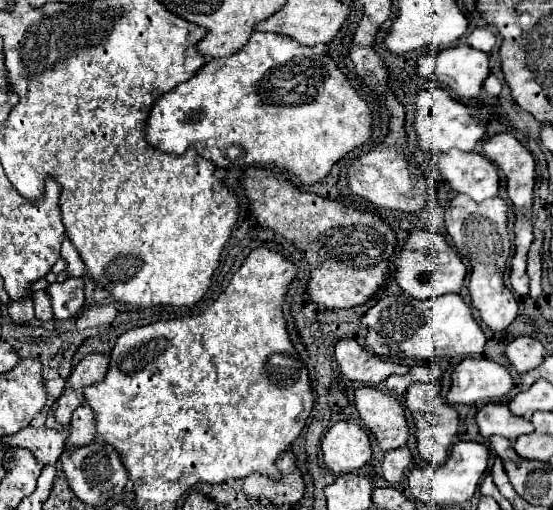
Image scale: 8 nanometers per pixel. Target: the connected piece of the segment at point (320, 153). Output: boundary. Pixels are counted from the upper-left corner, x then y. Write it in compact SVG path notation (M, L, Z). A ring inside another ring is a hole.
M255 31L239 53L225 59L211 59L191 77L191 81L161 95L149 113L145 137L153 147L165 153L181 155L193 145L201 157L213 161L217 167L231 167L233 163L275 167L281 171L285 169L289 175L299 177L301 183L311 185L329 175L331 167L347 153L369 141L371 109L327 53L317 53L313 47L299 45L295 39L283 35ZM283 69L285 85L291 95L283 95ZM231 145L243 149L243 155L237 161L231 161L225 153Z

